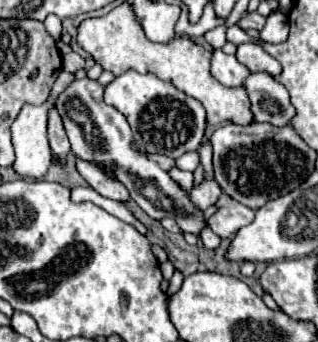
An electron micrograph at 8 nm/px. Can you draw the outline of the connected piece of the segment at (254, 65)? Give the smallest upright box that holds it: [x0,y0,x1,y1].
[235,42,281,76]

